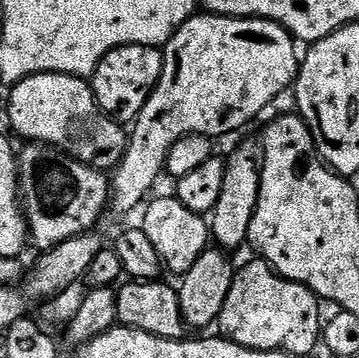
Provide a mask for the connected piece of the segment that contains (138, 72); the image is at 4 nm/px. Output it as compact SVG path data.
M127 45L110 51L98 63L95 73L90 78L90 84L96 102L108 117L121 123L135 122L136 116L150 99L164 66L163 52L157 47L145 45Z

